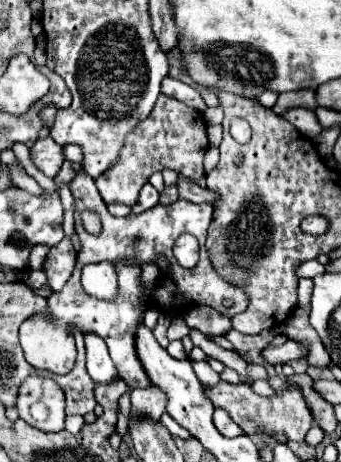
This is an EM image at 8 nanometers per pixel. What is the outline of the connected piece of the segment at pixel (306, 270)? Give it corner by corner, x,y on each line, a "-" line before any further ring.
309,260
309,262
305,262
297,272
299,272
303,278
315,278
317,274
323,274
323,272
325,272
325,266
321,266
317,260

